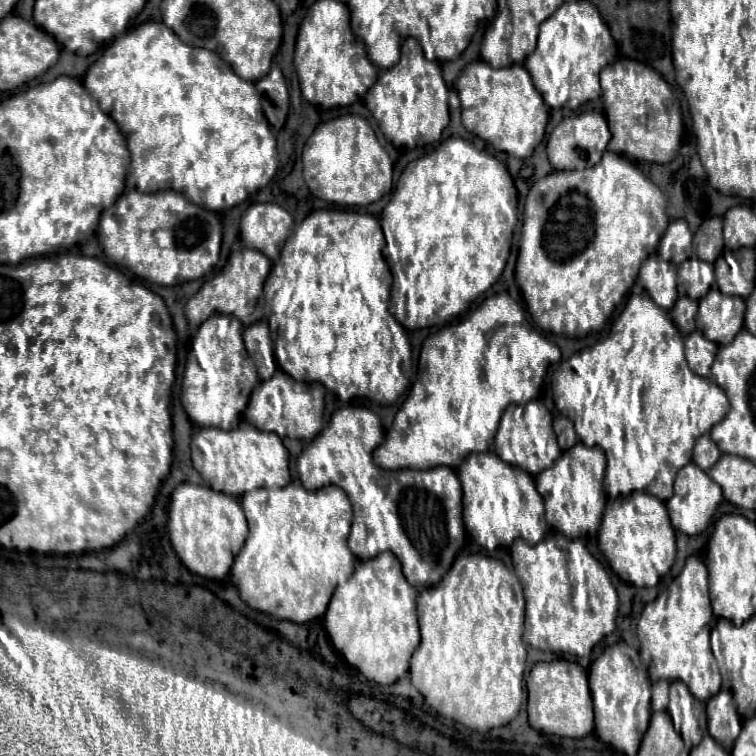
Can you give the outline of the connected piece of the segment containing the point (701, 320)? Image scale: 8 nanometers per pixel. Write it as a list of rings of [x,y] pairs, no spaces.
[[[713,286],[699,300],[697,330],[701,330],[715,344],[729,344],[743,328],[745,300],[739,296],[727,296]]]

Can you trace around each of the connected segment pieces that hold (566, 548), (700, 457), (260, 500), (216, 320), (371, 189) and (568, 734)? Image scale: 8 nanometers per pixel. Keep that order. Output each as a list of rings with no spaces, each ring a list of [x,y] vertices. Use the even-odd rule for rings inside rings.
[[[553,532],[539,544],[529,546],[517,538],[511,546],[511,558],[527,602],[523,632],[527,644],[549,652],[589,656],[593,646],[615,630],[613,612],[619,608],[617,590],[607,570],[591,556],[581,540],[569,542],[563,534]]]
[[[707,434],[701,436],[701,438],[697,438],[695,448],[693,448],[693,462],[701,470],[709,472],[709,468],[719,460],[719,456],[721,456],[721,450],[717,448],[717,444],[713,444],[713,440],[709,440]]]
[[[287,484],[285,488],[263,486],[243,494],[241,506],[243,510],[247,506],[249,536],[247,546],[241,548],[231,567],[231,578],[239,590],[241,600],[259,612],[267,612],[275,618],[291,620],[297,624],[323,616],[339,580],[351,576],[355,568],[355,556],[347,546],[353,520],[347,494],[337,486],[325,486],[317,492],[305,490],[301,484]]]
[[[213,314],[199,326],[193,338],[183,378],[181,404],[191,422],[197,426],[233,430],[241,422],[251,390],[259,382],[255,364],[247,354],[241,332],[243,324],[235,316]]]
[[[347,114],[317,126],[315,132],[309,136],[303,148],[303,178],[311,194],[321,200],[335,202],[341,206],[367,206],[371,202],[377,202],[383,194],[393,189],[393,162],[377,142],[377,136],[369,122],[361,116]]]
[[[555,660],[555,662],[537,662],[529,676],[527,676],[527,692],[529,692],[529,702],[527,702],[527,712],[529,712],[529,724],[543,732],[543,734],[555,734],[555,736],[565,736],[565,738],[583,738],[583,736],[595,736],[600,739],[597,734],[595,734],[595,704],[593,704],[593,696],[591,696],[591,688],[589,688],[589,668],[584,669],[577,664],[577,662],[569,662],[569,660]]]

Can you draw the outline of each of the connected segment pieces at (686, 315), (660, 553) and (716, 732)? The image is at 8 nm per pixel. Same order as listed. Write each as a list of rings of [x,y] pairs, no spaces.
[[[679,298],[677,304],[671,308],[671,318],[681,330],[681,334],[691,334],[695,330],[695,314],[697,314],[697,302],[689,298]]]
[[[633,492],[617,498],[603,514],[603,534],[599,528],[599,548],[609,566],[633,586],[657,586],[659,578],[669,572],[675,562],[675,530],[669,524],[665,502],[647,494]]]
[[[721,690],[707,702],[707,720],[709,720],[709,734],[727,750],[731,752],[735,738],[741,730],[741,718],[737,714],[733,696],[729,690]]]

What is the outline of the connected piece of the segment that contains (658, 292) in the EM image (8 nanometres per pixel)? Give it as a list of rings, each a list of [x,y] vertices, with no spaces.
[[[651,256],[643,262],[637,282],[649,292],[653,302],[669,310],[677,300],[677,266],[665,262],[659,256]]]

